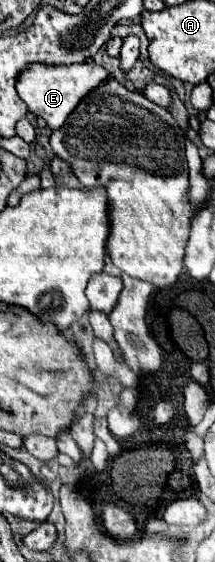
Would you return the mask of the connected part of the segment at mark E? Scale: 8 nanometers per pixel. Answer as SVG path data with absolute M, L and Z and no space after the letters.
M93 60L83 64L69 64L69 66L45 66L33 64L27 72L23 72L17 80L17 92L21 100L27 104L29 112L37 118L43 118L51 130L57 130L65 124L67 116L77 108L81 98L85 98L93 88L101 86L109 78L109 72L95 64Z

